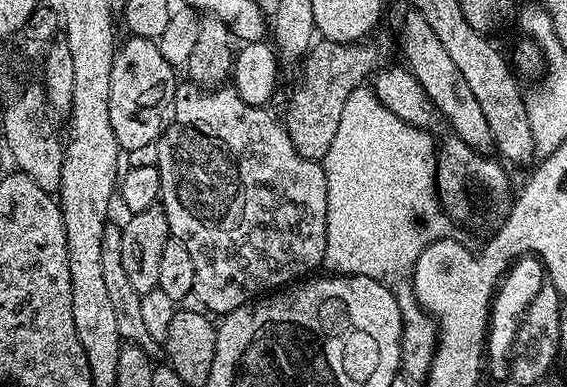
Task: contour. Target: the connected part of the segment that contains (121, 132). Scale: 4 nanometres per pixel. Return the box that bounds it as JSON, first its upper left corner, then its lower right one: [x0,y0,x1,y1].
[107,36,179,151]

